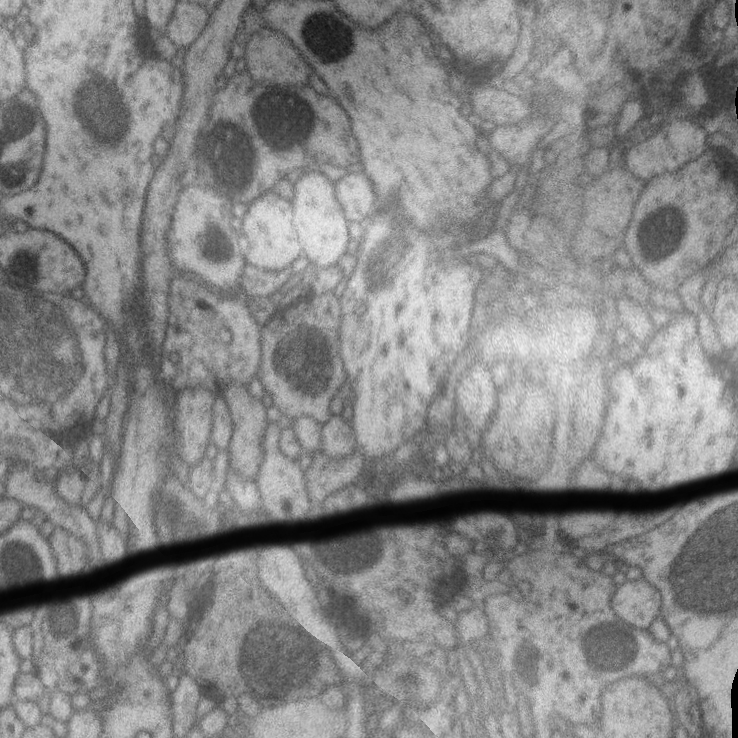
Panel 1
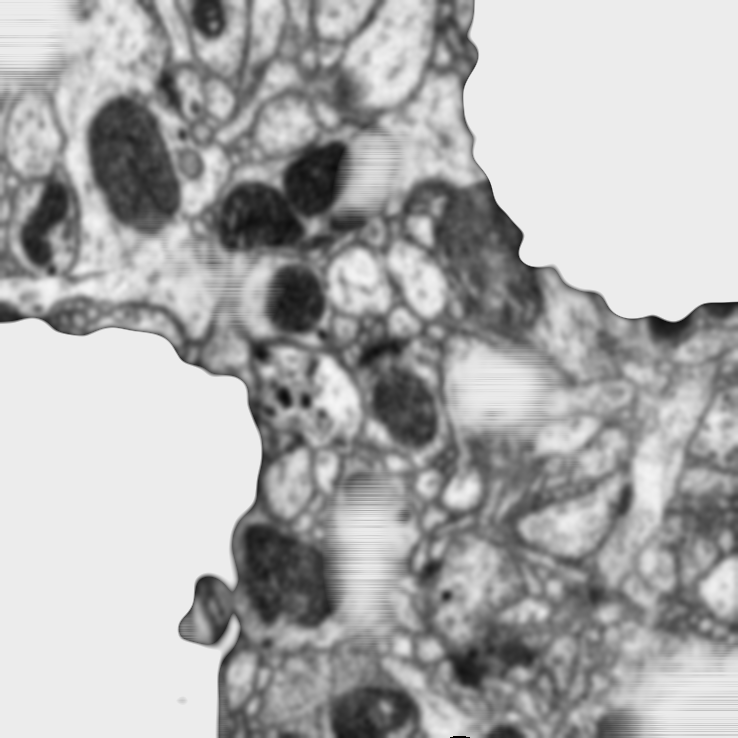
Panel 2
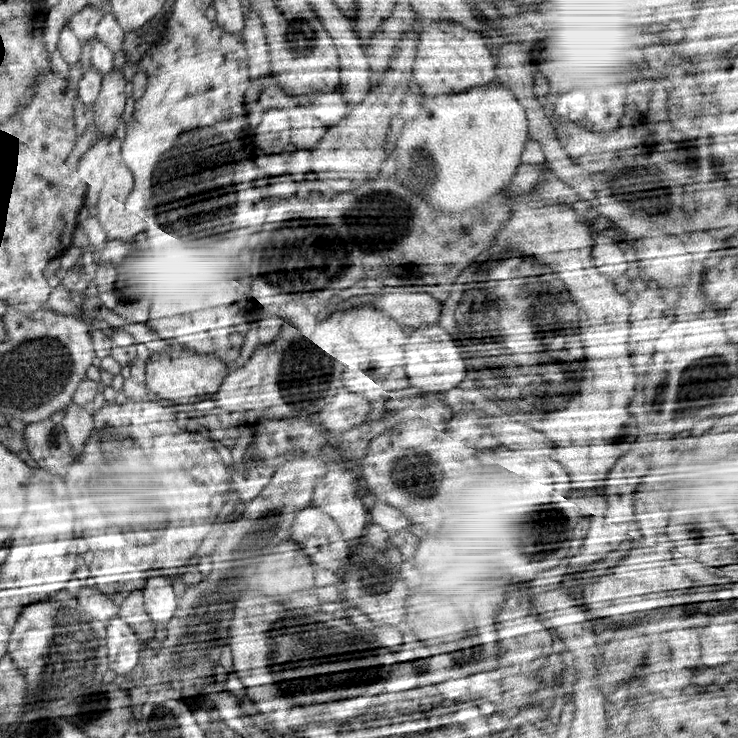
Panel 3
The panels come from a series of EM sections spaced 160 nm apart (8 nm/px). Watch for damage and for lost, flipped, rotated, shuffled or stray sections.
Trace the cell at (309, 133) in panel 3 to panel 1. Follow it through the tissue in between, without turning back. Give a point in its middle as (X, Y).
(186, 23)

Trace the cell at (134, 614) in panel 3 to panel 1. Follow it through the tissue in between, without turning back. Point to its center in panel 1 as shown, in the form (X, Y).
(71, 557)

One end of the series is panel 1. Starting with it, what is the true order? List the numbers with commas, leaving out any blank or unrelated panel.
1, 2, 3

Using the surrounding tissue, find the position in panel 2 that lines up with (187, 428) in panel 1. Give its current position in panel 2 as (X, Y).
(298, 469)

